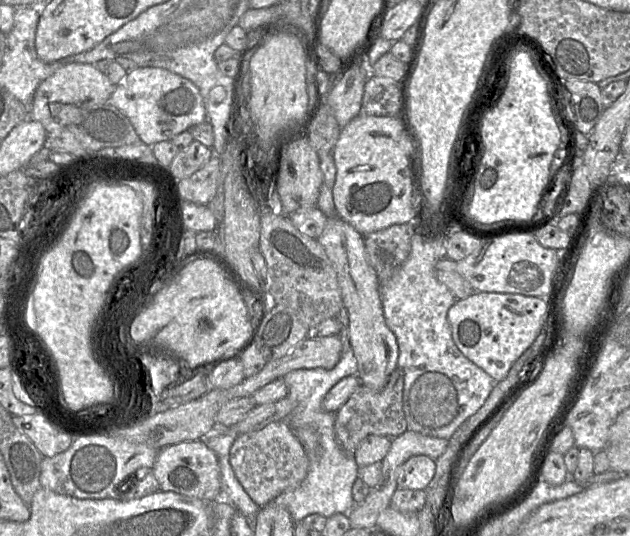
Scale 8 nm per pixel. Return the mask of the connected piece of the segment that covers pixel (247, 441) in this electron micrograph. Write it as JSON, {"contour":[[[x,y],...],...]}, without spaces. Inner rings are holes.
{"contour":[[[282,420],[239,435],[230,450],[230,464],[249,497],[256,505],[263,507],[301,484],[308,472],[309,458],[294,431],[286,420]]]}

